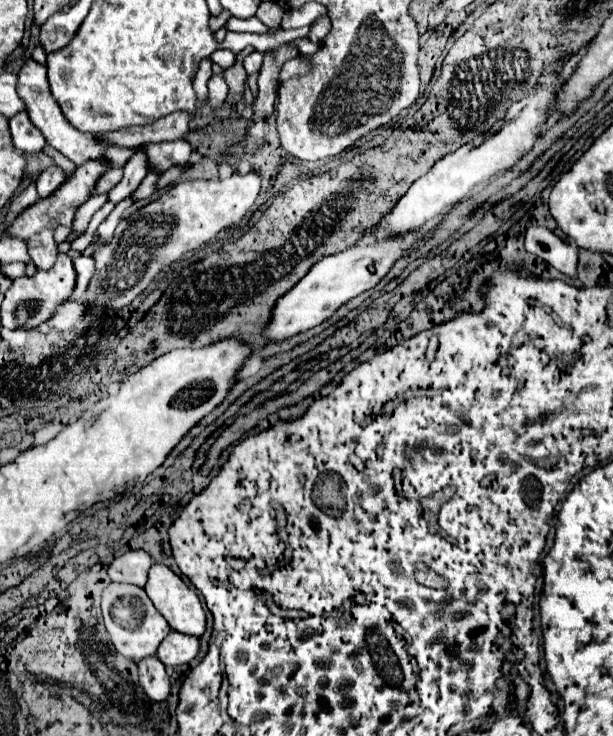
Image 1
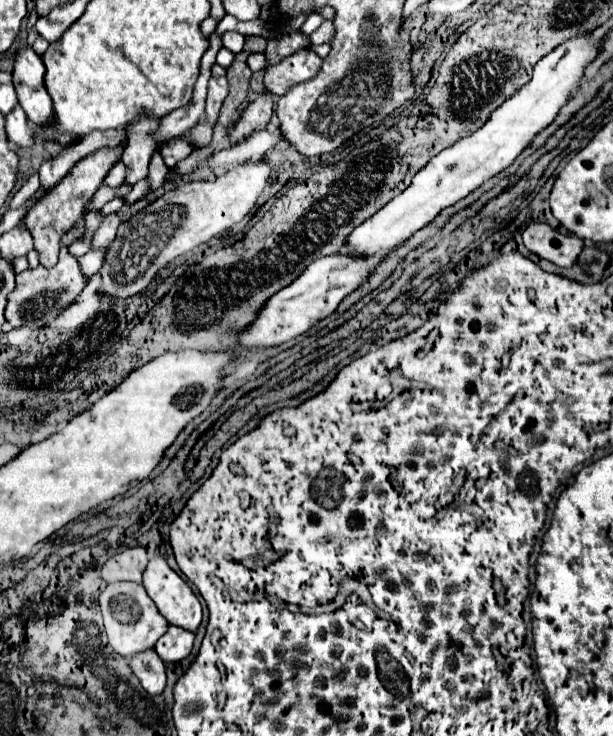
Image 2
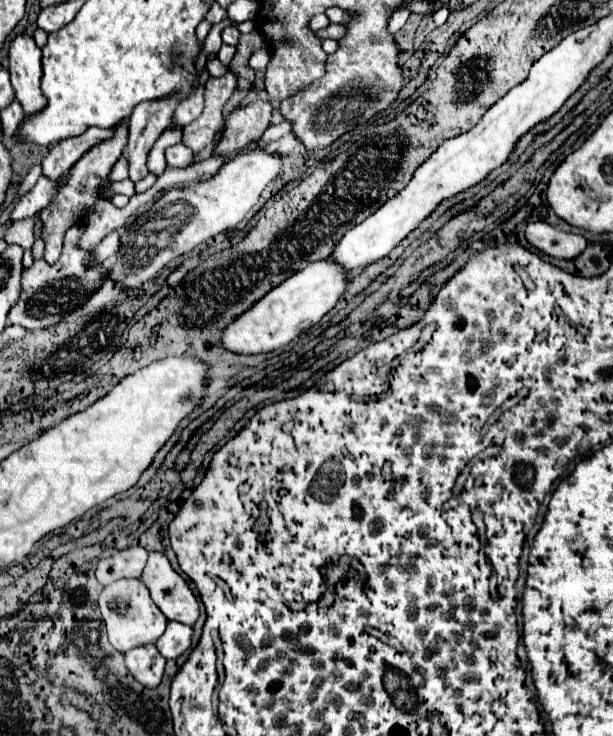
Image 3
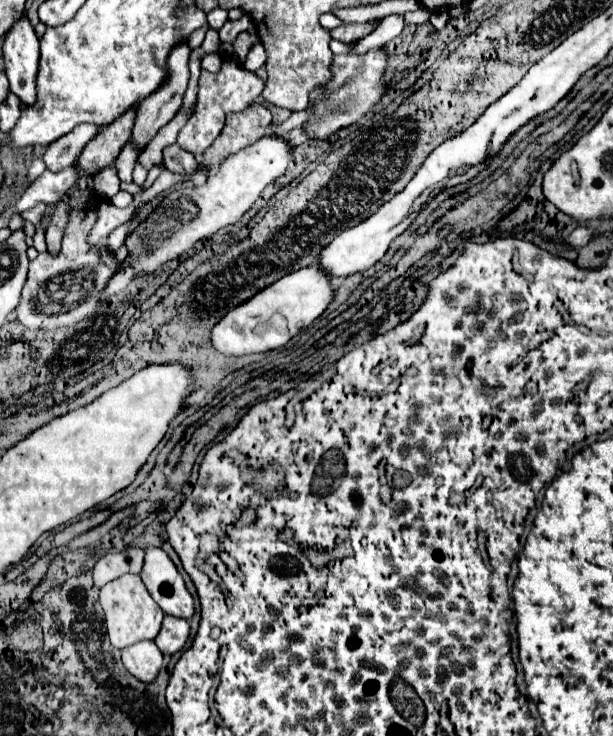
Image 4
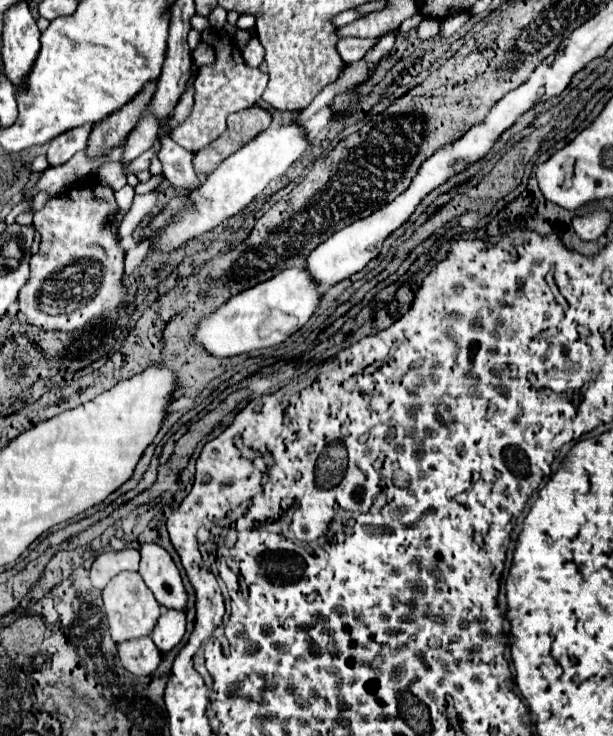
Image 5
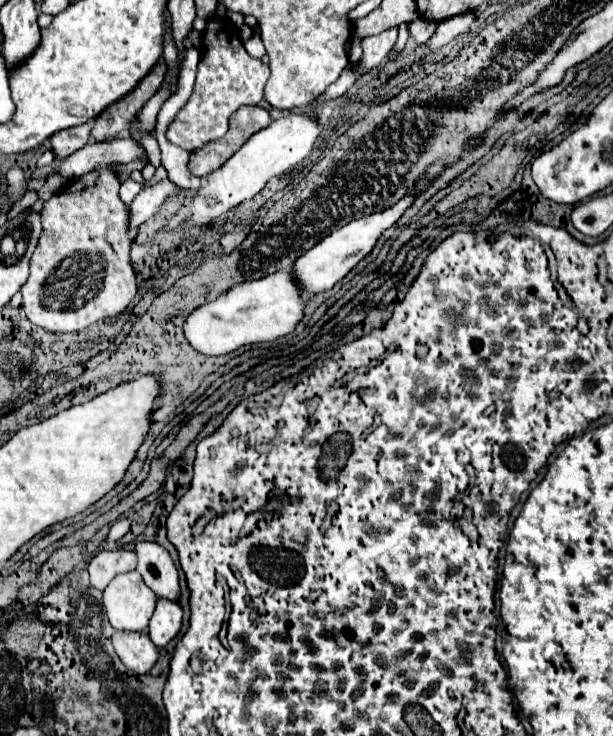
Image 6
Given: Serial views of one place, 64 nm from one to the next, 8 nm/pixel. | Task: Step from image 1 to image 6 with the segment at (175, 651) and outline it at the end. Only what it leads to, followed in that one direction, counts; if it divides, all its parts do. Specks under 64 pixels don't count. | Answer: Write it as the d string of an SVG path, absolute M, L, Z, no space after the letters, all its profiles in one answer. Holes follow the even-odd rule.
M166 598L156 600L156 610L148 624L148 634L156 646L166 646L182 626L182 608Z

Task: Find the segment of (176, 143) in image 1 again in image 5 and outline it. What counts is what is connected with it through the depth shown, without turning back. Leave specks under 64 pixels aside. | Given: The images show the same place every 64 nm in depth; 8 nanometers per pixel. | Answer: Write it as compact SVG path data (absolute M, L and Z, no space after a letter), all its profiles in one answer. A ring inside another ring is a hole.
M160 134L160 152L158 158L164 168L164 176L174 188L194 190L198 184L198 176L192 170L192 152L176 146L168 138L168 134Z

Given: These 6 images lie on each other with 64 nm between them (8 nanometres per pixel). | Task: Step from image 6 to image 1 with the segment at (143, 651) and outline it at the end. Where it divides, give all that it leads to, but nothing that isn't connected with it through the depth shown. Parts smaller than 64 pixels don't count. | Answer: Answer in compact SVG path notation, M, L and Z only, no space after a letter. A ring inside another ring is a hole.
M146 656L138 662L140 686L152 700L166 700L170 694L170 680L164 670L164 664L156 656Z

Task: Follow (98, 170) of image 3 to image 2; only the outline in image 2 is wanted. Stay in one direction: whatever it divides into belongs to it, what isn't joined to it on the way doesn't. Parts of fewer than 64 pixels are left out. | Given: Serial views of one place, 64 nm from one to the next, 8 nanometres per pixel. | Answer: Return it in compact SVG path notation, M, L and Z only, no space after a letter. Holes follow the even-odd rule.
M118 144L116 148L104 146L92 154L88 154L86 158L82 158L24 218L24 224L30 228L32 236L34 236L34 248L40 254L40 264L50 268L58 262L58 252L60 252L60 240L62 236L78 222L78 218L82 218L88 202L92 200L92 196L96 194L96 190L104 184L106 174L110 172L110 168L120 160L122 156L122 144Z

